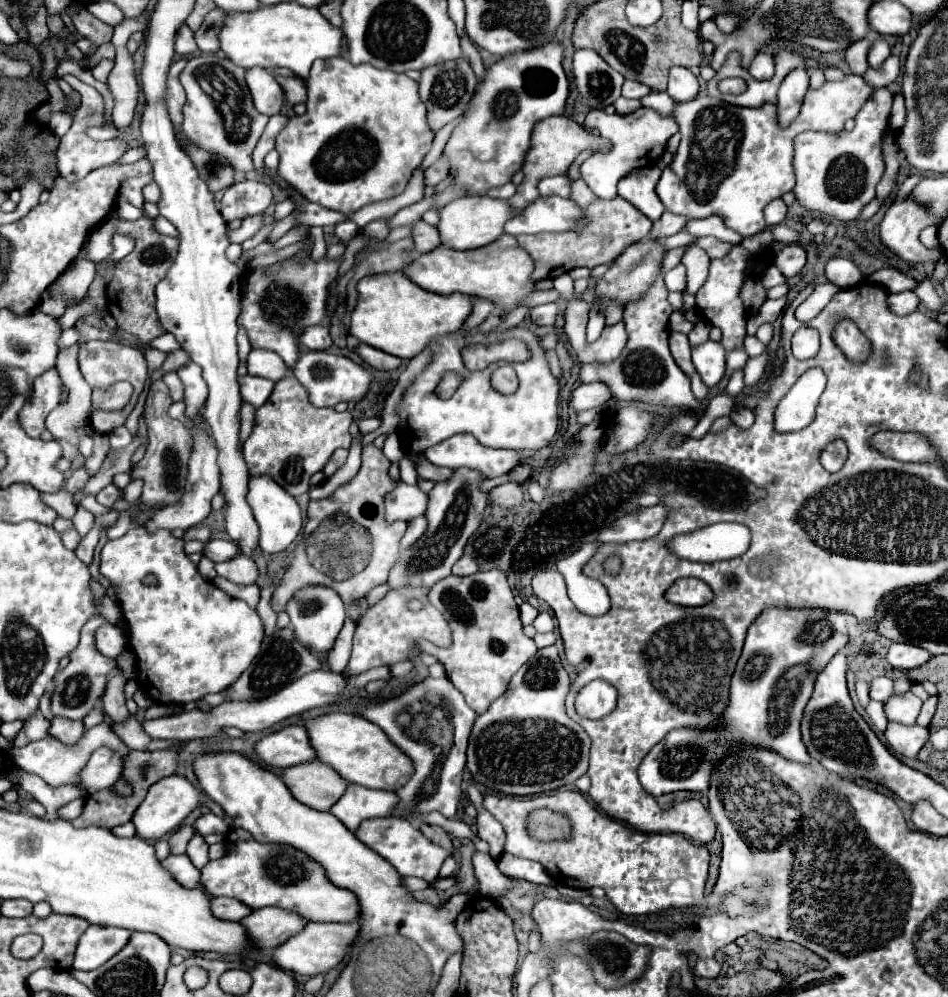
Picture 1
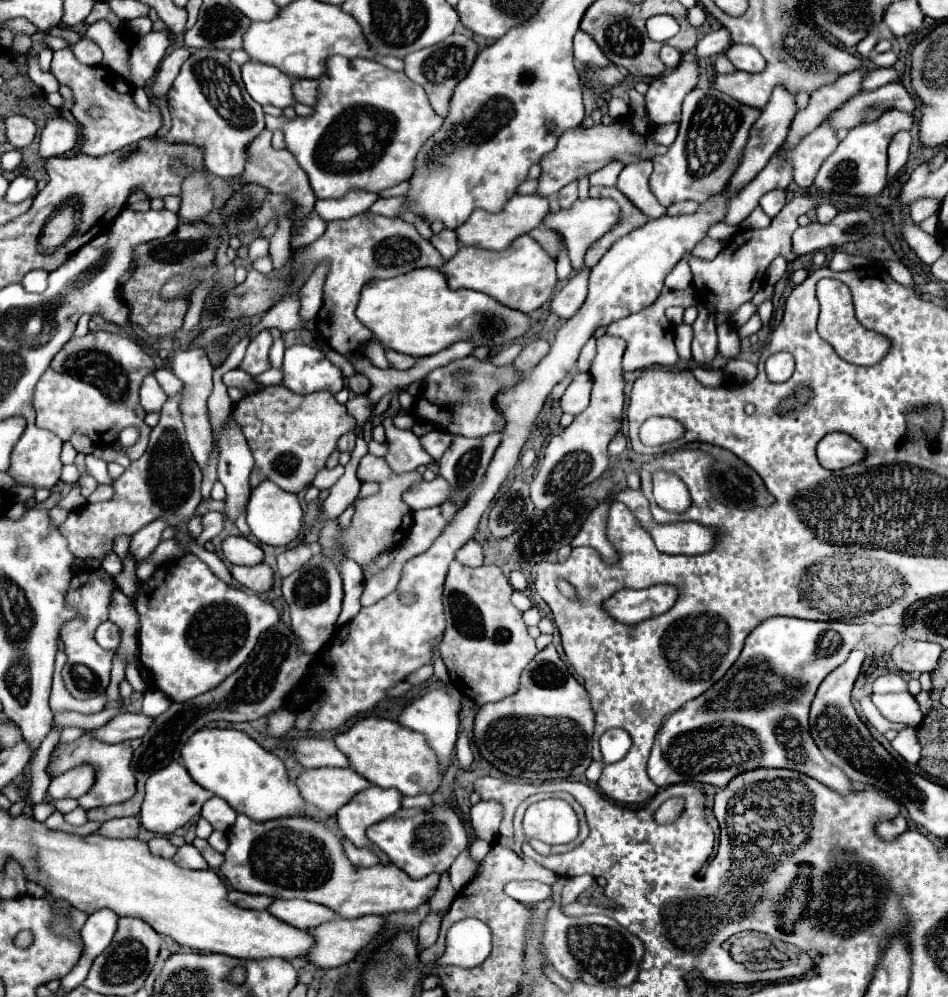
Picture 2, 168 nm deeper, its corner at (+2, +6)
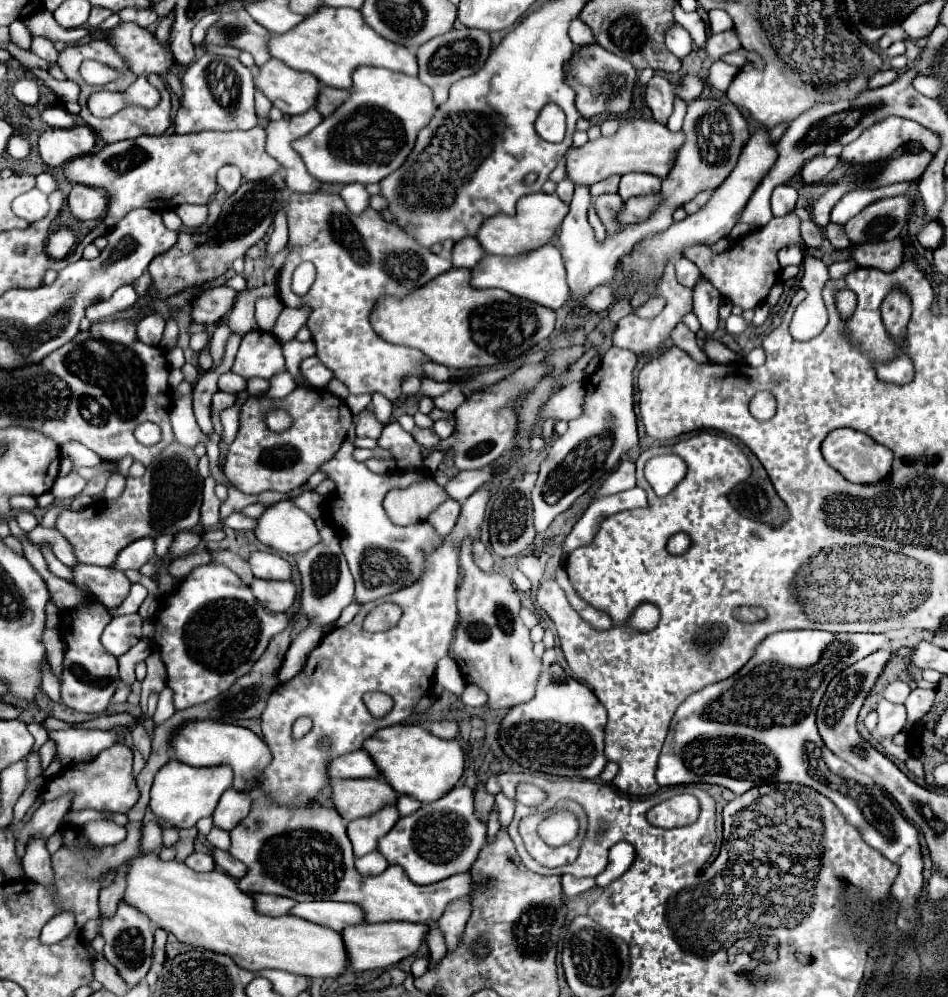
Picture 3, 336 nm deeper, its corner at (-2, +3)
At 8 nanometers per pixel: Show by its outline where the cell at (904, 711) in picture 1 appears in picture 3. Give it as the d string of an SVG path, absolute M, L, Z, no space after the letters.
M879 701L879 709L881 713L881 721L877 723L877 727L871 731L871 735L881 743L883 739L887 737L893 737L895 733L899 733L905 725L905 707L903 705L895 705L895 703L889 703L889 701Z

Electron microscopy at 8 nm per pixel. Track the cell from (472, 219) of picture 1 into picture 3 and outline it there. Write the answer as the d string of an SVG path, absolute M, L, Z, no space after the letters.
M535 193L525 195L517 203L517 215L497 215L483 223L483 227L477 233L477 241L483 245L483 249L491 255L521 255L529 253L533 249L539 249L551 241L551 237L557 233L563 217L567 215L569 205L563 203L555 193Z

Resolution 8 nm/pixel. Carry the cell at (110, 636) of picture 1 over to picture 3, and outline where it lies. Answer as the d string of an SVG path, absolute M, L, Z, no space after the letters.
M139 613L111 619L111 623L105 627L101 637L103 647L111 655L121 657L123 653L127 653L133 645L141 641L141 625L143 625L143 619Z

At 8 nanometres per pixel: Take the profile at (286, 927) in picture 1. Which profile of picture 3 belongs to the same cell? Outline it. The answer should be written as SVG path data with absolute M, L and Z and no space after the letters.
M333 901L297 903L291 909L291 915L325 925L333 931L343 931L349 925L363 923L363 909L359 909L359 905L343 905L343 903L333 903Z

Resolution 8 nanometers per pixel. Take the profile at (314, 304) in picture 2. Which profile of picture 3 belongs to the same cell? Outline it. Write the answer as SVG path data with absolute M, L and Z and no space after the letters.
M283 309L273 329L273 335L279 337L281 341L291 341L305 323L307 323L307 309Z

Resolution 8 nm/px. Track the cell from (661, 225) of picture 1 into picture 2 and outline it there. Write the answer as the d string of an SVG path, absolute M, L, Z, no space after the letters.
M687 200L687 202L677 202L677 204L671 204L671 206L667 208L667 216L693 214L697 208L699 208L699 204L697 204L697 202L691 202L691 200Z

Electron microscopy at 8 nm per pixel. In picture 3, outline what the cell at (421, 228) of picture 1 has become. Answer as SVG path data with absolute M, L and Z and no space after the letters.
M465 237L463 241L455 243L453 247L453 267L467 267L473 269L485 257L485 249L479 245L475 237Z

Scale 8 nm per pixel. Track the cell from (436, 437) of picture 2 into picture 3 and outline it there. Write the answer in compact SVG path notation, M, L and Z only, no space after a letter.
M415 427L413 429L413 437L415 441L421 445L421 447L435 447L439 443L439 437L435 431L429 431L429 429L419 429Z

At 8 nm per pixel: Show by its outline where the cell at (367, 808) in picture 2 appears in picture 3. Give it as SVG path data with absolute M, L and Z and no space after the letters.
M383 807L373 817L355 819L347 825L347 835L353 843L355 857L363 857L377 849L377 841L385 837L399 819L399 811L395 807Z

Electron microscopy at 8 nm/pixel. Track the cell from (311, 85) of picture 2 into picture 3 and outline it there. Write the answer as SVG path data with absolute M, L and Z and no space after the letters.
M323 87L315 109L319 109L319 113L321 113L323 117L329 117L329 115L343 103L343 99L347 99L347 97L349 97L349 91L345 91L345 89Z

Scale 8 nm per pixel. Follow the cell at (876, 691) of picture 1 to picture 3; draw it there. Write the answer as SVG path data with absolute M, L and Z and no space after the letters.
M895 681L891 685L887 685L885 689L885 699L891 701L891 703L905 703L907 695L911 693L911 687L903 681Z

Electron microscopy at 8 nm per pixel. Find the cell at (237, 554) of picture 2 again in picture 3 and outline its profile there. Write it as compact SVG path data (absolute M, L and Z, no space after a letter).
M253 553L249 557L249 565L255 577L271 579L271 581L287 581L291 579L291 565L275 553Z

